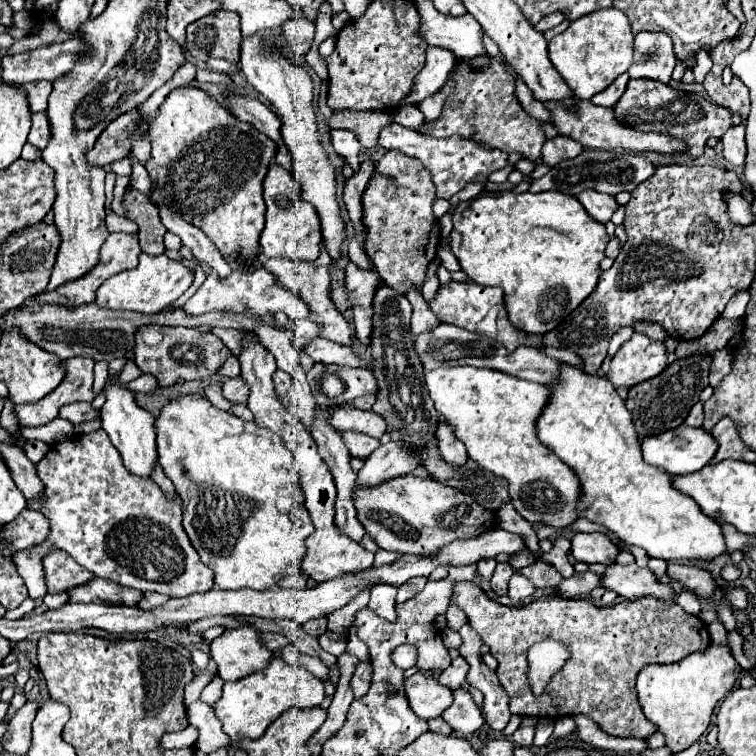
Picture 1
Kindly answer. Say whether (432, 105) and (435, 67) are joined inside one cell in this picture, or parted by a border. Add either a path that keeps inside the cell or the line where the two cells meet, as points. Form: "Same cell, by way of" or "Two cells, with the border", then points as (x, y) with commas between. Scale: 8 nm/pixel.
Two cells, with the border (417, 105), (417, 103), (420, 103), (420, 101), (424, 101), (424, 99), (437, 93), (447, 81), (451, 70), (454, 70)

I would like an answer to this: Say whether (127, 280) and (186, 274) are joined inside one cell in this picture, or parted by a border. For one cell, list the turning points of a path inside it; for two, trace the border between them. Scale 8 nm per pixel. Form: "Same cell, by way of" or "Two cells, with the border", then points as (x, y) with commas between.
Same cell, by way of (171, 282), (181, 271)

